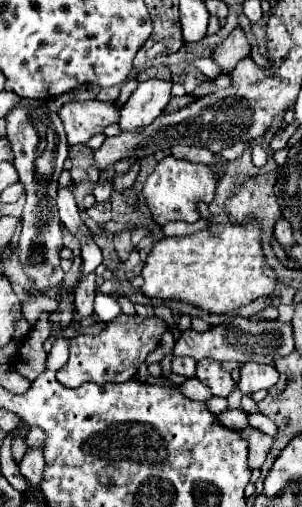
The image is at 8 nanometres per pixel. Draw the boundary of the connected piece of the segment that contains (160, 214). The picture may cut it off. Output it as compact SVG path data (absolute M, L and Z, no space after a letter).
M164 157L156 165L156 169L148 175L142 187L142 195L158 225L166 225L170 221L194 223L200 219L198 203L210 205L216 195L216 175L210 171L208 165L190 163L190 161L176 159L176 157Z

